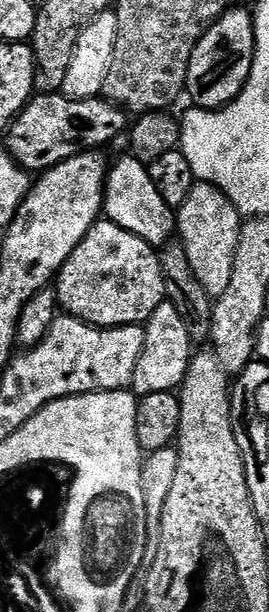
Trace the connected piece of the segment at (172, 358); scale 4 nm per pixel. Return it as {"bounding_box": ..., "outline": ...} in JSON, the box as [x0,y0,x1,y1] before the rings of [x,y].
{"bounding_box":[131,300,194,396],"outline":[[[167,300],[158,304],[148,321],[143,323],[143,328],[144,347],[134,368],[131,389],[140,396],[167,390],[175,391],[184,383],[188,366],[194,357],[194,343],[190,332],[186,332],[186,324],[182,321],[178,308],[174,308],[174,304]]]}

